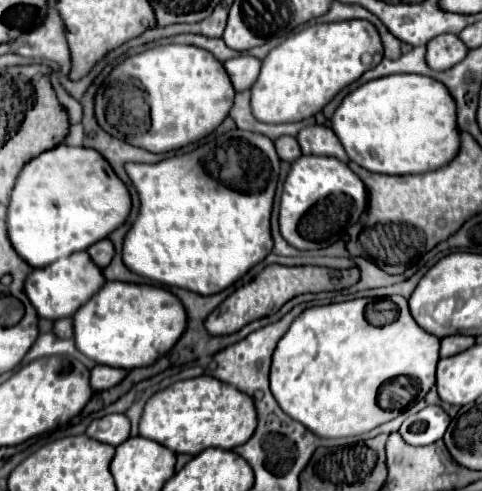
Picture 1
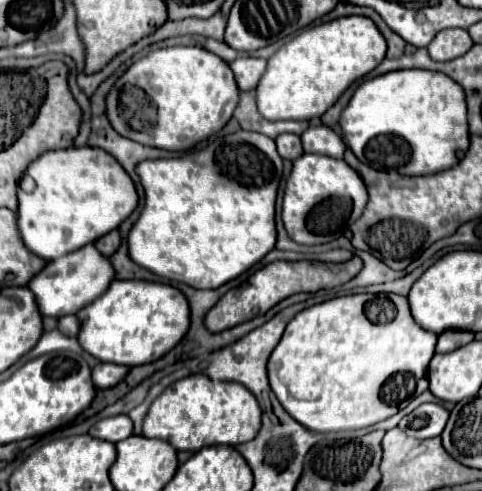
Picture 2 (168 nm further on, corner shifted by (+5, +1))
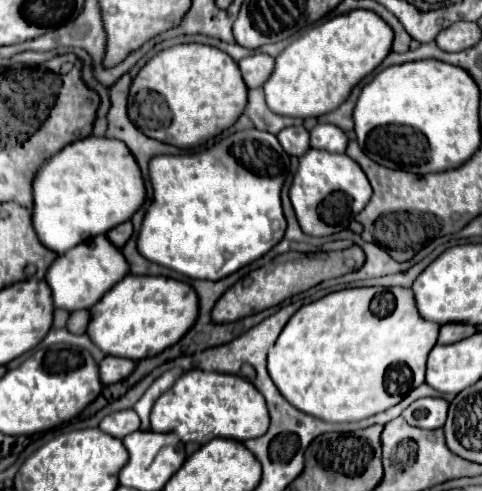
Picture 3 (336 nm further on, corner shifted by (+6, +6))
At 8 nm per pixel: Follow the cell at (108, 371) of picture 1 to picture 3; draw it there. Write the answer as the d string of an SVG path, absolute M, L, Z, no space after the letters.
M106 356L100 362L100 380L102 384L114 384L130 376L130 372L136 368L134 360L128 358L116 358L116 356Z

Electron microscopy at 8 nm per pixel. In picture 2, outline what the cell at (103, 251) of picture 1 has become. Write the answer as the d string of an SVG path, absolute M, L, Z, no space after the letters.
M115 229L115 231L111 231L111 233L107 233L107 235L103 235L101 239L97 239L97 249L103 253L103 255L113 255L115 251L117 251L117 247L121 245L121 235L119 235L119 231Z

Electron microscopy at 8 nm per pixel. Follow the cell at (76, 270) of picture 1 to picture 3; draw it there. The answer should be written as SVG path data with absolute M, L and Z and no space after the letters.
M96 236L90 242L82 242L72 250L60 254L48 268L46 282L52 290L54 308L72 312L96 304L96 300L100 300L104 292L108 292L116 282L120 282L124 274L128 274L128 262L122 252L116 250L106 236Z

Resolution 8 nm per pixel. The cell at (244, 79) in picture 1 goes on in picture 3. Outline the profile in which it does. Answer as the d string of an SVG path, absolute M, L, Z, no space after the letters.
M252 54L246 56L238 62L240 70L242 70L242 78L246 82L248 88L258 88L268 80L268 72L272 72L274 68L274 58L268 54Z

